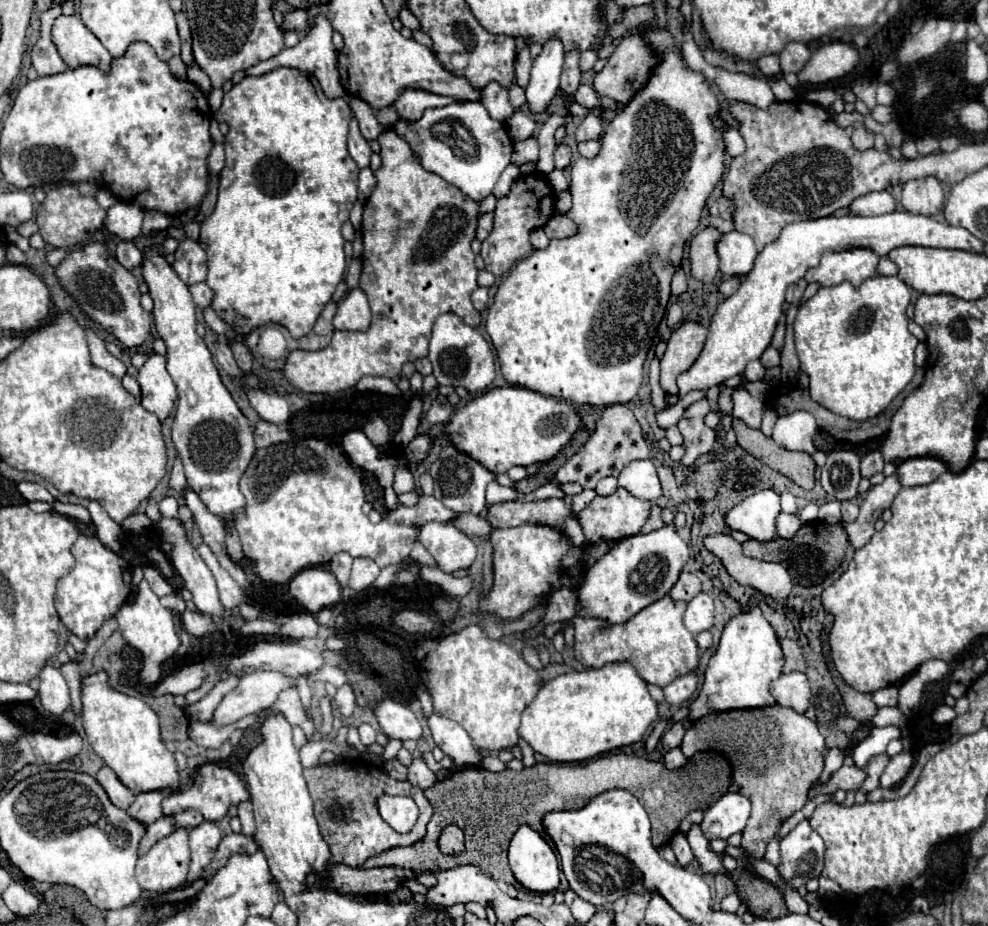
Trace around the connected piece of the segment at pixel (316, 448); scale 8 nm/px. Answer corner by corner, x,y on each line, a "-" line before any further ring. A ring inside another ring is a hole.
318,438
292,440
292,442
282,442
282,444
256,450
248,470
244,472
240,480
240,490
246,496
248,504
246,504
246,512
236,516
234,528
240,534
246,556
252,562
256,562
254,566
256,574
264,582
272,582
272,584
288,582
302,568
326,564
338,552
348,552
354,558
358,556
372,558
380,568
402,562
410,554
422,524
430,520
446,522
458,516
434,496
422,496
416,506
412,508
398,506
396,510
388,512
388,516
382,522
372,524
362,510
365,494
360,470
352,468
342,448
332,446
-
274,476
288,476
288,478
274,490

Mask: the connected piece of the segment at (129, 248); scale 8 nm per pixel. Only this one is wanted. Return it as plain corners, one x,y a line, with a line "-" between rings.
118,242
116,244
116,252
114,252
116,260
126,266
128,270
136,268
142,264
142,258
144,258
144,252
134,244
134,242

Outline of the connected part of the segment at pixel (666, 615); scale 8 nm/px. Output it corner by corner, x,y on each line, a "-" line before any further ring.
670,596
656,600
648,608
640,610
634,618
624,624
616,624
612,628
600,628
600,620
596,618
580,618
574,616
570,622
576,630
574,652
576,660
584,668
602,668
610,662
628,662
636,668
638,676
656,686
666,686
678,676
684,676
698,668
698,644
694,634
686,630
682,616
686,610
686,602
676,602

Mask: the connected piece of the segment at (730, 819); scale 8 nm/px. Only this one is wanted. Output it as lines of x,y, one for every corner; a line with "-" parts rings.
728,792
724,794
714,806
710,806
704,812
702,820
702,832
708,840
724,838
728,840
732,834
742,832
748,816
750,816
750,800
740,792

